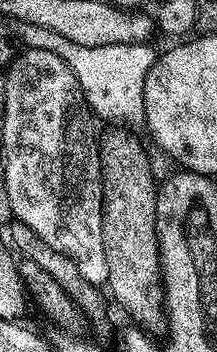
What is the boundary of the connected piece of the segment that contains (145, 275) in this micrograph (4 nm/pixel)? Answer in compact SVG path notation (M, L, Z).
M110 127L107 133L101 134L98 142L98 150L100 151L100 167L102 168L102 230L104 231L104 259L108 259L108 279L106 285L108 286L109 296L119 301L120 304L126 308L126 313L131 317L131 322L142 323L138 321L154 321L159 320L160 312L162 309L162 265L158 259L158 235L154 231L154 224L156 223L156 199L158 198L158 185L156 180L154 181L154 169L150 166L150 153L146 150L147 142L137 137L130 129L124 129L128 127Z

